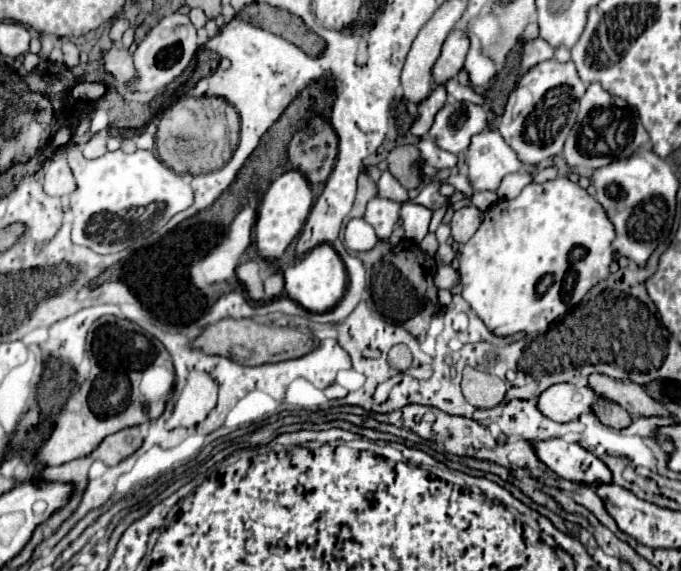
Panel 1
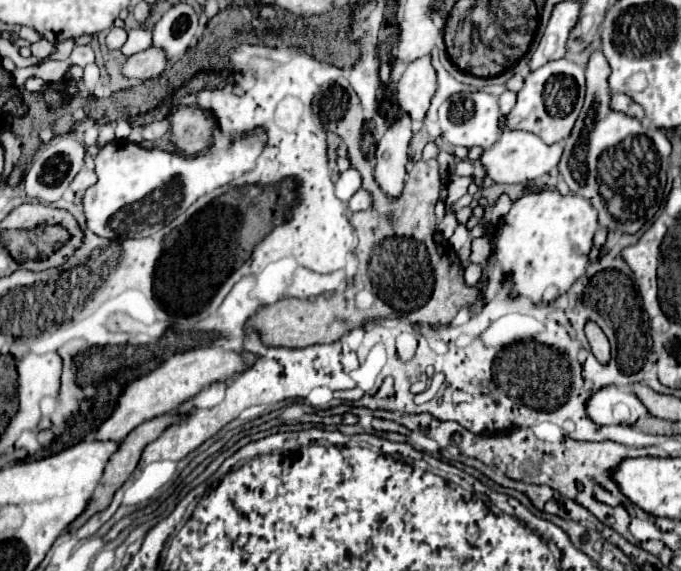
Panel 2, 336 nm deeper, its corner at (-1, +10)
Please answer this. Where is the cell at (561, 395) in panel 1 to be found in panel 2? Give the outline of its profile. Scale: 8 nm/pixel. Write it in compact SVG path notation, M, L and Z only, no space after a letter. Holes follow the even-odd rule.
M605 386L589 398L587 414L597 424L635 424L649 410L635 394Z

